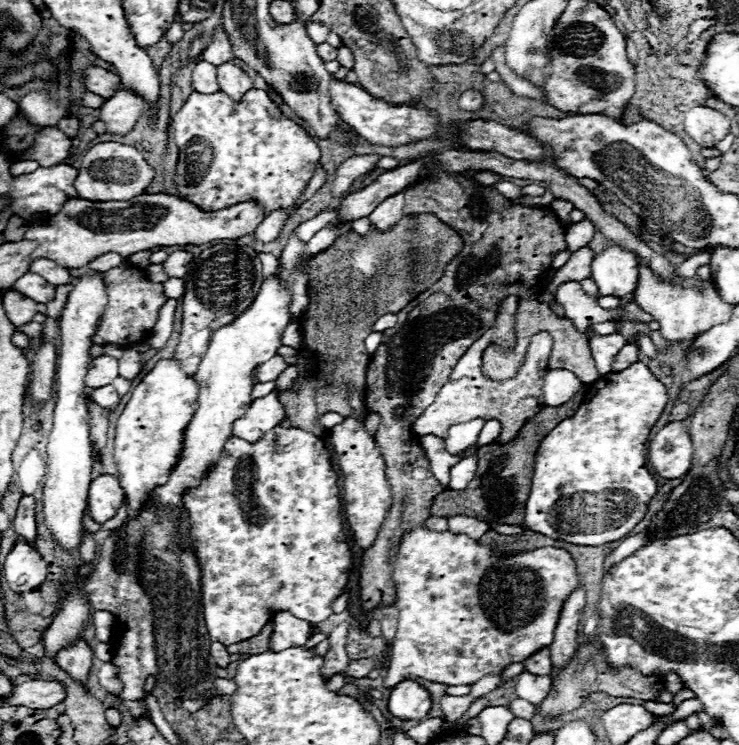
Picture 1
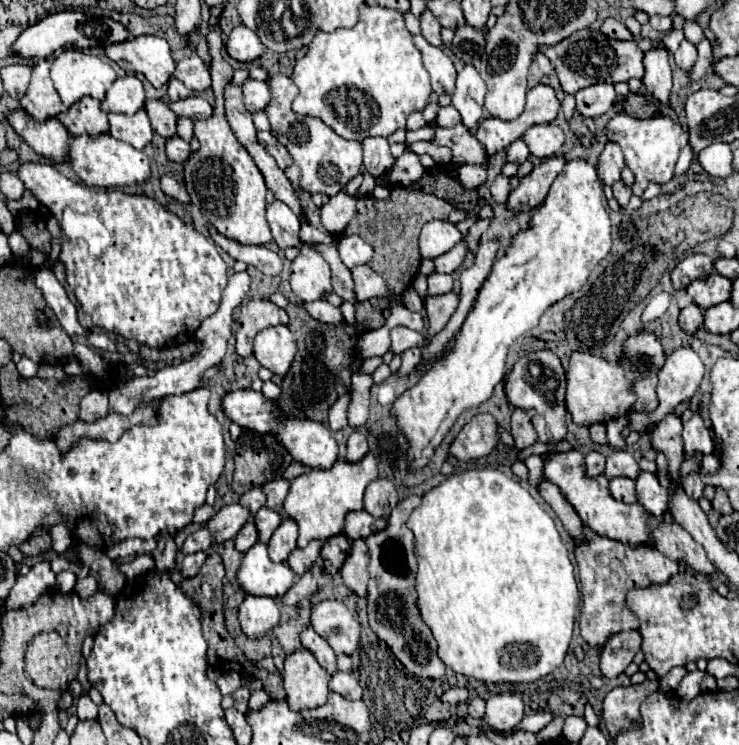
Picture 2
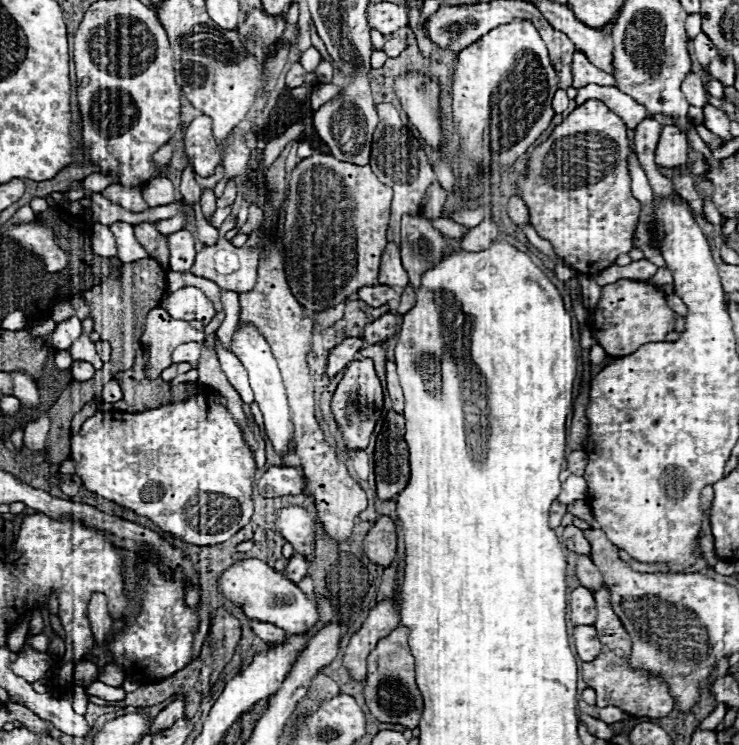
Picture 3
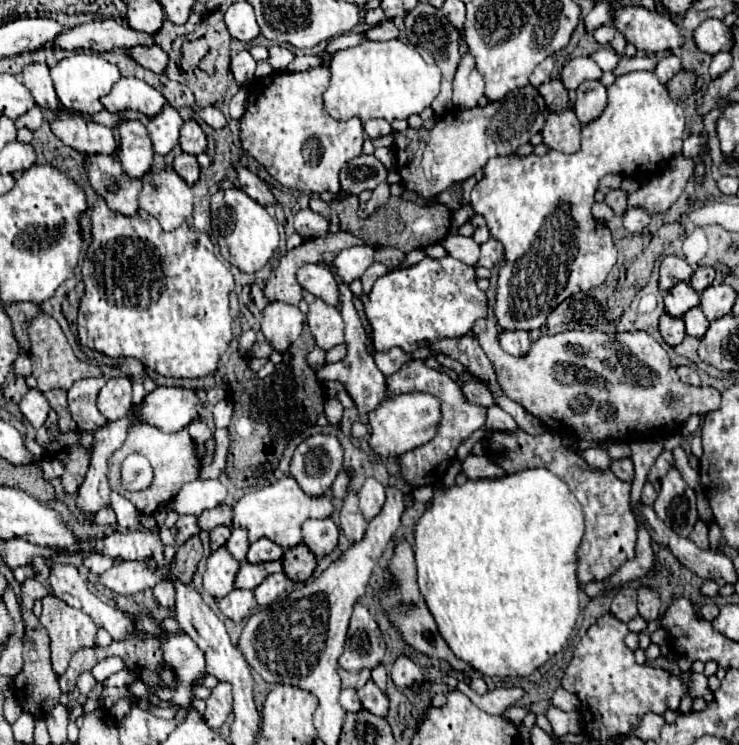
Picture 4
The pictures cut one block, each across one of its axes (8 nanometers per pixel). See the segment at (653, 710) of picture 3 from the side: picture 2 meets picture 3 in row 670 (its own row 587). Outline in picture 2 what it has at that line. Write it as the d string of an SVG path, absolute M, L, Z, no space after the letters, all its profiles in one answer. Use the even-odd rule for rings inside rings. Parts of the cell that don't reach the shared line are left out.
M584 526L584 542L574 542L574 554L582 582L582 638L590 646L602 648L614 634L622 630L636 630L638 618L626 604L626 594L632 588L646 588L650 584L666 584L676 574L678 564L650 546L630 548L618 540L606 538Z

